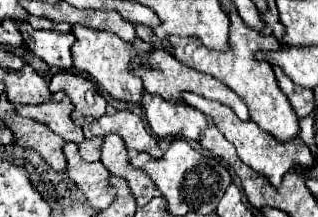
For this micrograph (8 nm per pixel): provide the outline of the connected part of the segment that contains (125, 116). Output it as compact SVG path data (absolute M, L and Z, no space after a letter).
M117 111L115 115L103 115L99 119L85 117L83 123L85 137L105 137L117 133L123 137L129 151L153 151L157 145L157 137L147 131L143 121L131 111Z

